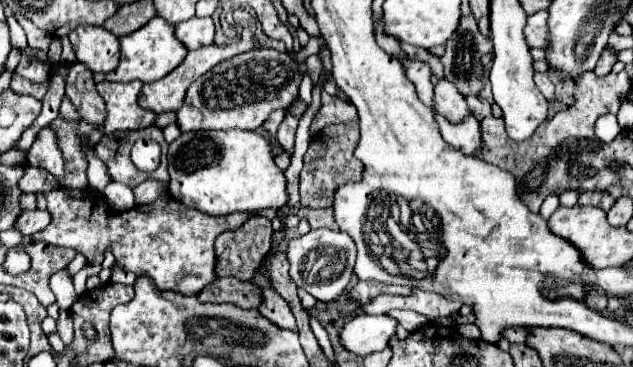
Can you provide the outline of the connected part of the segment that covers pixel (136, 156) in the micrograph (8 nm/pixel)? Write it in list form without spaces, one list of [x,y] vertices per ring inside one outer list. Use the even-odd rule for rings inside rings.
[[[140,138],[134,148],[132,148],[132,162],[140,168],[140,170],[156,170],[156,166],[160,164],[160,146],[154,140],[148,138]]]

